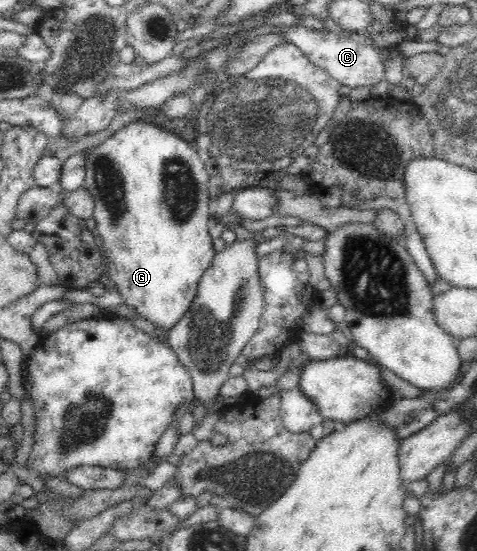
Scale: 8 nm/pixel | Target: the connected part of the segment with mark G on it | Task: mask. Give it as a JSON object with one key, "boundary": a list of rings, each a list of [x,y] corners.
{"boundary":[[[134,119],[81,155],[85,157],[83,188],[93,199],[95,231],[103,238],[105,277],[116,282],[127,306],[133,306],[157,328],[170,330],[189,308],[197,294],[197,282],[216,254],[209,235],[208,172],[191,136],[180,138],[162,126]]]}

